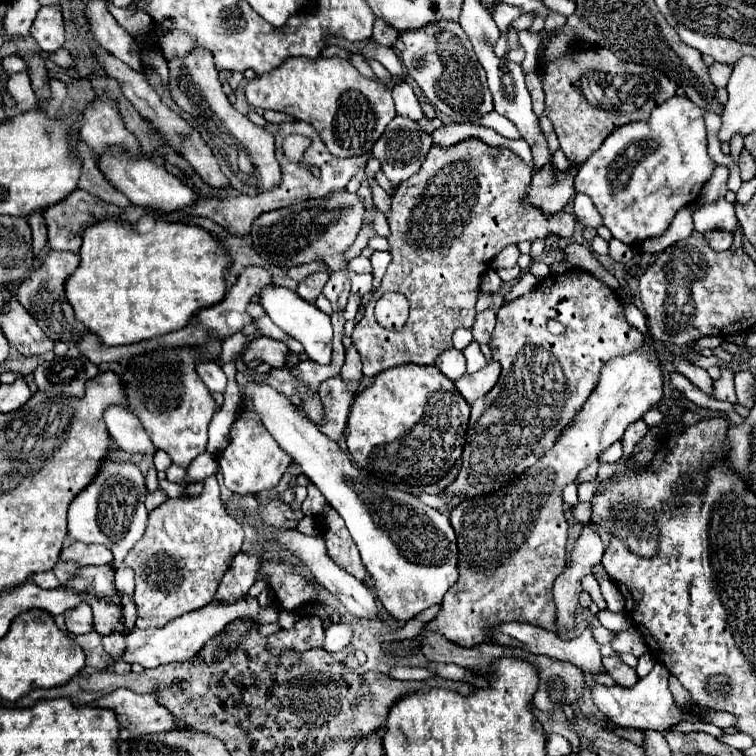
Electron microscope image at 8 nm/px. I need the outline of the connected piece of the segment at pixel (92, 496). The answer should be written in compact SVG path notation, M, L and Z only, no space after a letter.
M102 459L96 479L92 479L90 485L84 487L68 507L68 539L102 543L114 553L116 561L120 563L120 559L144 535L148 521L148 511L144 507L146 493L146 481L136 463Z

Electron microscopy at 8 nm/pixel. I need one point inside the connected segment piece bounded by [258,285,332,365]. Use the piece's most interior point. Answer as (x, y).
(304, 321)

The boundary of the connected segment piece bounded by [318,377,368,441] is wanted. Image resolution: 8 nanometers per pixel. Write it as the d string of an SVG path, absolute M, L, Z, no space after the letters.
M332 377L318 387L318 395L322 397L322 405L326 409L326 419L320 425L320 431L328 435L332 441L338 441L342 437L354 395L366 385L368 379L356 385L356 383L344 383L340 377Z

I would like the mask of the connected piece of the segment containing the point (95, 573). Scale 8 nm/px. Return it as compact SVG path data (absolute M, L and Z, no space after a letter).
M110 565L102 567L80 567L66 583L68 589L78 591L78 593L90 593L96 599L106 599L112 601L114 605L122 607L120 595L114 587L114 569Z

